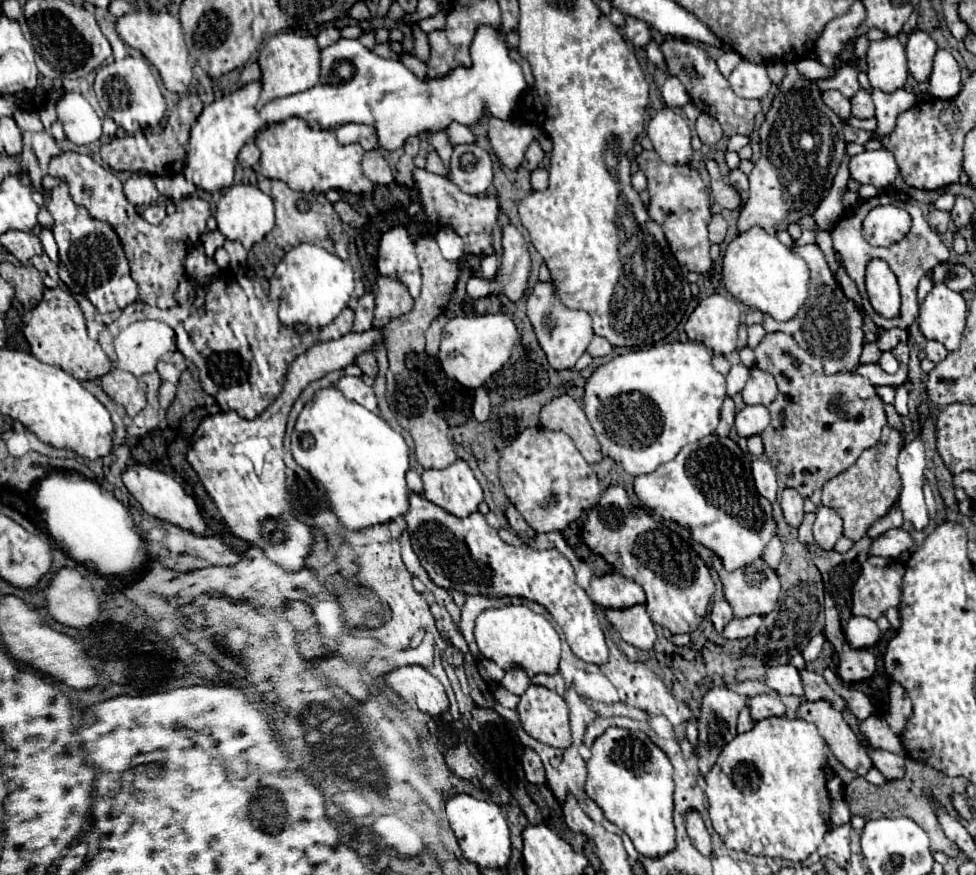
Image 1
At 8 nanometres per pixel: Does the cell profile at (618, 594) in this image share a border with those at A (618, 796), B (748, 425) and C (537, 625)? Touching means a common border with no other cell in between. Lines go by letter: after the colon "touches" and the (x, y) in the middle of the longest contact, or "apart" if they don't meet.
A: apart
B: apart
C: apart

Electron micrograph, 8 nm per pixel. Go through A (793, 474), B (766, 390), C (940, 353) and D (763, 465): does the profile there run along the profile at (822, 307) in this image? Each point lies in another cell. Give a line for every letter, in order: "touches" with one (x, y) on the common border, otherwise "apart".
A: touches (810, 353)
B: apart
C: apart
D: apart

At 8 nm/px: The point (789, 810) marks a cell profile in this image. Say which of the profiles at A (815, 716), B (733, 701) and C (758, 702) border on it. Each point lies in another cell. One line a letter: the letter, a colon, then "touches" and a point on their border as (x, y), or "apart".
A: touches (817, 729)
B: touches (719, 754)
C: touches (769, 717)

